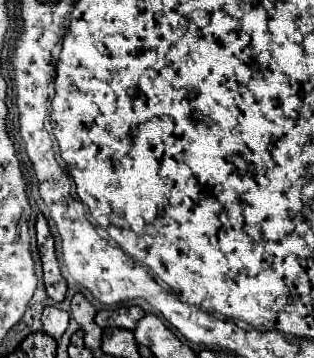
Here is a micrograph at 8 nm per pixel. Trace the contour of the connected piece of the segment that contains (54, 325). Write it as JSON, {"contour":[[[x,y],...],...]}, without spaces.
{"contour":[[[45,307],[43,315],[41,315],[41,323],[43,323],[43,331],[47,335],[51,335],[55,341],[59,341],[69,325],[69,313],[65,313],[57,307]]]}

